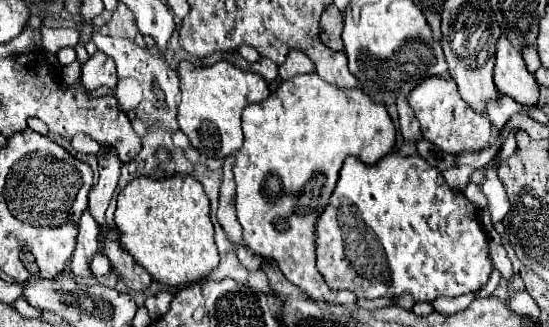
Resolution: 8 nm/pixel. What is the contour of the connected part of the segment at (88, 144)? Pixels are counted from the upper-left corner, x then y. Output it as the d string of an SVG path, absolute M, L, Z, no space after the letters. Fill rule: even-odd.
M82 133L76 134L71 139L71 145L77 152L86 153L86 155L96 155L98 153L98 143L92 139L89 135Z

